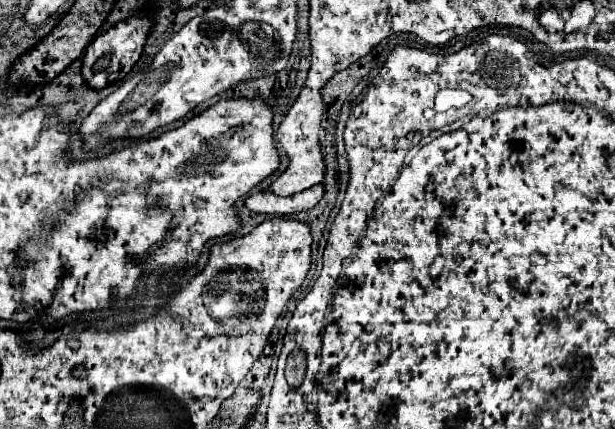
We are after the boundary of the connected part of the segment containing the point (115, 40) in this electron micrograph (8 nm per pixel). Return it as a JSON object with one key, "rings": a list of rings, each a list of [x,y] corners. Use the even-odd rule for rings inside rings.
{"rings":[[[131,17],[127,21],[121,21],[117,23],[115,27],[111,27],[109,31],[97,35],[89,47],[85,49],[85,55],[83,55],[83,65],[81,65],[81,75],[85,79],[85,83],[99,91],[103,87],[107,87],[111,81],[109,77],[113,75],[115,81],[121,81],[123,77],[127,77],[127,73],[133,69],[133,65],[137,63],[139,55],[141,55],[141,49],[145,45],[145,39],[147,39],[147,33],[151,29],[151,21],[147,17]]]}

